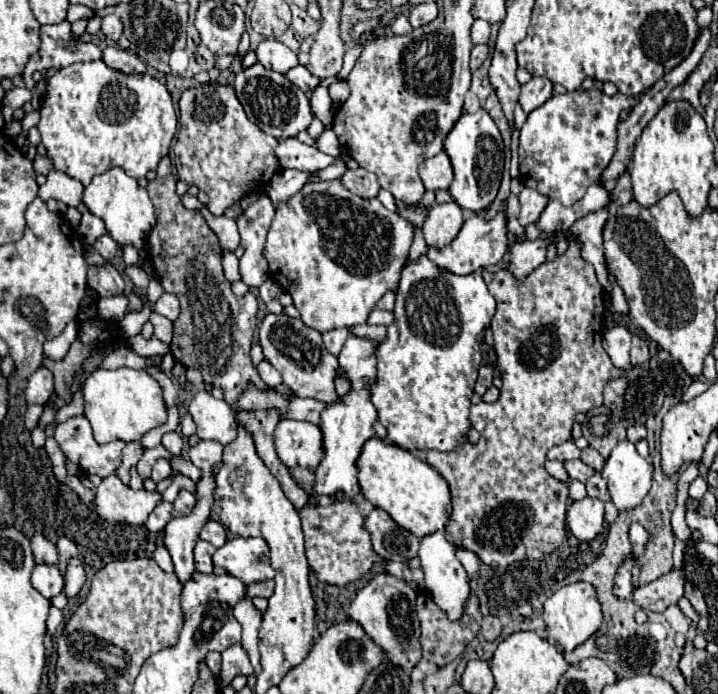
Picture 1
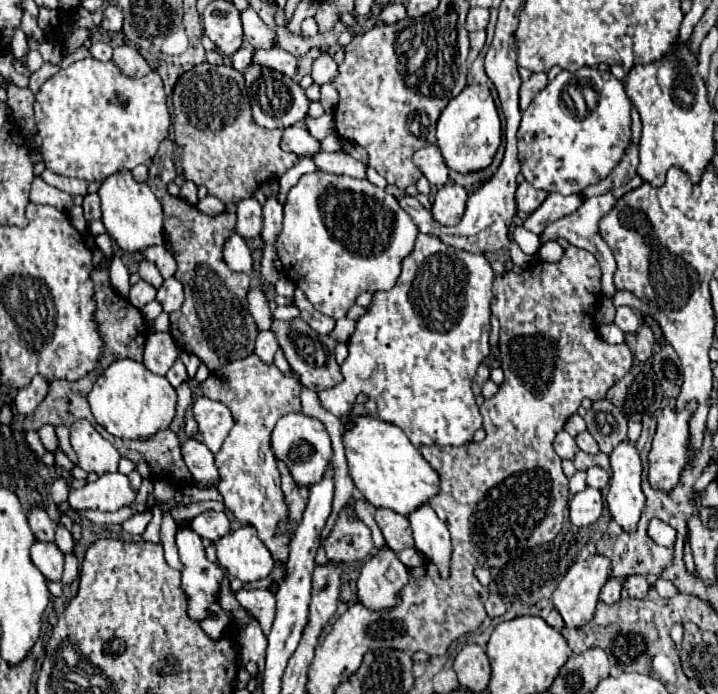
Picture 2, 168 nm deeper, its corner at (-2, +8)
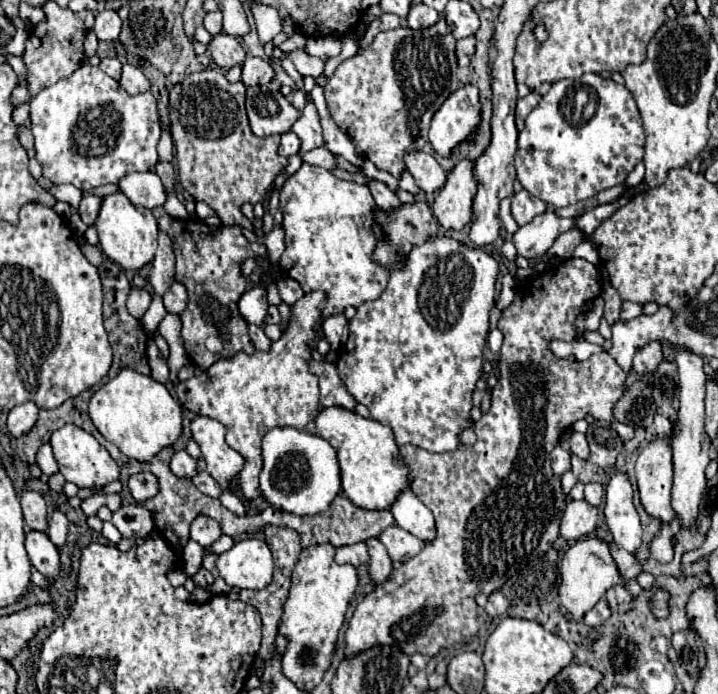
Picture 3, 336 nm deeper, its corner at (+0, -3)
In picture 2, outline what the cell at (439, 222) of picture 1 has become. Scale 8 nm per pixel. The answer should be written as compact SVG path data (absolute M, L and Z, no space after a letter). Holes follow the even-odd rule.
M456 184L442 186L434 196L432 216L442 226L456 226L464 214L466 198L468 194L462 186L456 186Z

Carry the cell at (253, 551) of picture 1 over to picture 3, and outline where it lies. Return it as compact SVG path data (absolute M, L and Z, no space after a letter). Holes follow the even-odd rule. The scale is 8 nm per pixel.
M242 539L218 557L216 569L230 587L262 589L272 581L272 553L262 539Z

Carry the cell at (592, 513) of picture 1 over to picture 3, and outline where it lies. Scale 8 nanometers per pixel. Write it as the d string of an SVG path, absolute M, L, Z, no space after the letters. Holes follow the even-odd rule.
M568 501L562 521L560 521L560 535L568 541L576 541L596 529L598 523L598 509L582 501Z

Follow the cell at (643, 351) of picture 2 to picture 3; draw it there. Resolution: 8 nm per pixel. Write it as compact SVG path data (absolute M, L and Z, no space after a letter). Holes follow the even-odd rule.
M658 341L648 343L638 355L634 357L634 371L636 373L654 373L662 363L662 345Z

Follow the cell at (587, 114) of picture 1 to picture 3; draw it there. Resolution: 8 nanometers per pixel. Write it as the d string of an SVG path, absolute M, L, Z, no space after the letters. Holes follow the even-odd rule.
M586 73L580 79L562 79L540 99L518 135L518 181L532 197L542 199L550 207L566 207L624 183L628 173L644 159L644 141L640 111L624 85L594 73ZM576 83L584 85L592 103L596 103L594 115L582 125L578 123L580 117L574 117L572 105Z

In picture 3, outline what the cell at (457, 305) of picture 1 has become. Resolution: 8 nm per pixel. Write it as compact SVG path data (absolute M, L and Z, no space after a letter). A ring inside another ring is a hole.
M438 237L438 239L430 239L430 243L424 243L422 247L414 247L414 251L410 253L410 259L406 259L406 267L402 267L402 271L394 271L394 275L390 275L388 287L382 291L382 295L376 301L366 301L360 307L356 307L356 315L350 319L350 337L348 337L344 349L340 351L340 357L336 359L338 375L342 377L344 385L354 395L354 399L370 409L372 419L382 425L388 425L394 431L394 439L398 445L410 443L410 445L422 447L432 453L444 453L444 451L452 451L460 445L458 435L462 429L472 427L472 421L470 421L472 391L476 387L476 381L482 377L482 363L484 363L482 349L484 349L486 337L488 337L488 313L494 307L494 295L496 295L494 285L496 285L498 273L500 273L498 261L492 255L488 255L482 247L466 247L452 237Z

